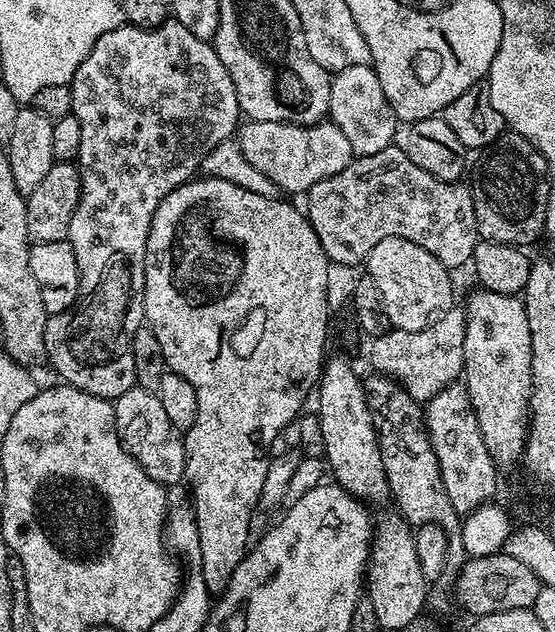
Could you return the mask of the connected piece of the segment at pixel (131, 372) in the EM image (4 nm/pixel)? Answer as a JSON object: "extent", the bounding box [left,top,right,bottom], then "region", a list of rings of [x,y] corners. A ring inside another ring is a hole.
{"extent":[45,19,242,399],"region":[[[167,19],[162,25],[158,25],[155,29],[141,29],[138,25],[130,25],[122,23],[115,31],[107,31],[107,35],[103,35],[95,43],[95,47],[87,55],[87,59],[83,59],[83,63],[79,63],[79,67],[75,71],[73,80],[71,82],[71,99],[73,100],[73,111],[75,119],[79,119],[80,128],[80,142],[79,155],[77,156],[76,164],[81,171],[81,194],[79,195],[79,203],[75,207],[75,215],[71,215],[71,227],[69,228],[68,240],[71,247],[75,251],[75,263],[79,263],[79,296],[75,299],[75,303],[67,311],[62,313],[54,313],[46,320],[45,323],[45,357],[47,361],[53,364],[53,369],[58,373],[60,380],[66,385],[74,385],[76,389],[87,391],[96,397],[103,397],[106,399],[115,399],[119,395],[123,395],[123,391],[134,388],[137,385],[137,372],[135,371],[135,359],[131,355],[131,339],[135,339],[135,331],[142,328],[145,320],[145,252],[147,251],[147,239],[149,238],[149,228],[151,227],[151,219],[155,215],[155,211],[159,207],[159,203],[163,203],[163,199],[167,195],[171,195],[171,191],[175,191],[175,187],[185,184],[200,170],[201,160],[208,155],[214,147],[221,141],[228,141],[234,136],[235,130],[238,128],[239,120],[242,116],[241,108],[237,102],[235,95],[235,83],[231,83],[231,75],[227,75],[227,67],[223,67],[223,63],[219,59],[216,49],[213,48],[210,42],[199,39],[195,35],[191,35],[191,31],[187,31],[187,27],[183,27],[183,23]]]}

